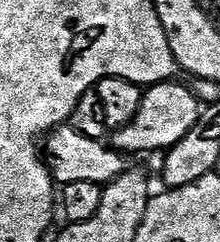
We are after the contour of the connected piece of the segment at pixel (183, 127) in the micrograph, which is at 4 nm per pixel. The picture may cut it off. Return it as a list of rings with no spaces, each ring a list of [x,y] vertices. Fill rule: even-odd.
[[[180,82],[166,84],[152,84],[143,93],[141,110],[137,110],[137,118],[125,126],[114,129],[110,133],[109,143],[112,148],[124,154],[131,152],[159,152],[166,153],[167,149],[177,146],[189,130],[199,120],[201,101],[195,97],[194,91]]]

